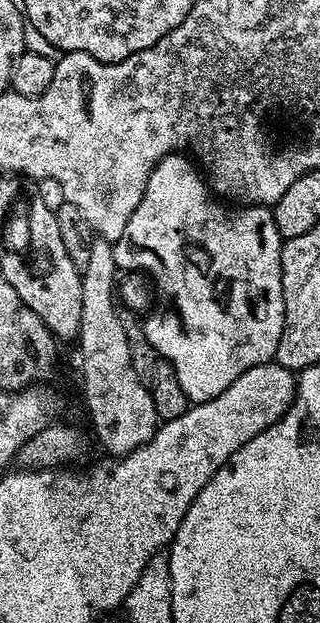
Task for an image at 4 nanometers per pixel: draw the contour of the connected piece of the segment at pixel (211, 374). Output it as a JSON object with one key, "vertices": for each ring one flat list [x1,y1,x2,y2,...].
{"vertices":[[171,153,151,171,151,175,147,179,147,187,143,191,143,199,139,199,139,207,135,207,131,219,127,219,127,227,123,227,123,235,118,241,112,242,113,254,118,270,142,269,150,278,161,281,164,293,163,303,166,304,165,315,152,317,152,320,144,320,143,337,156,351,158,358,169,361,171,367,175,367,179,387,183,387,190,402,210,401,215,399,215,395,223,395,223,391,227,391,227,387,231,383,235,383,235,379,239,379,239,375,243,375,243,371,247,371,251,367,268,365,276,358,279,339,283,335,285,326,285,304,283,303,283,283,281,282,282,244,283,238,273,218,272,208,264,205,230,207,228,204,222,203,211,192,208,184,203,180,202,174,198,172,194,162,188,156]]}

